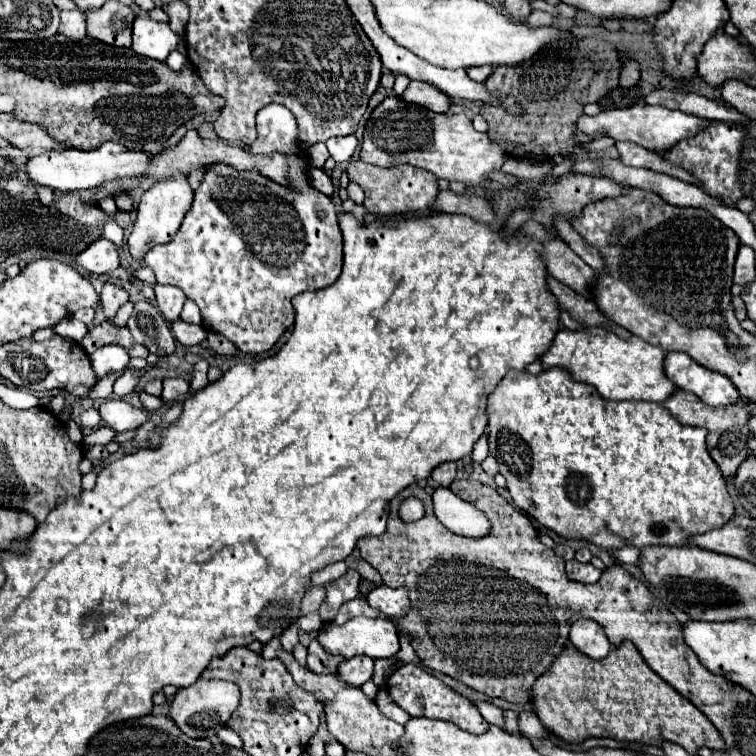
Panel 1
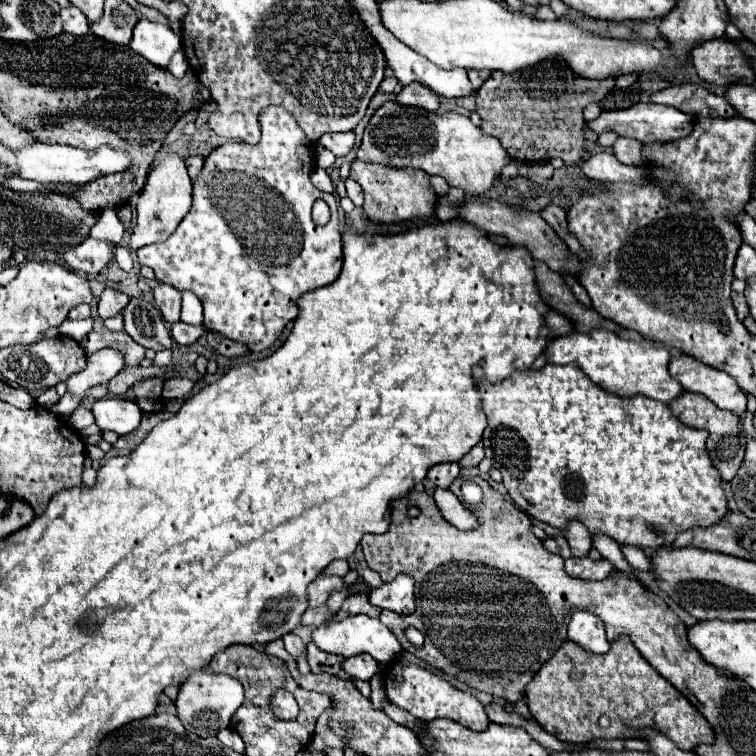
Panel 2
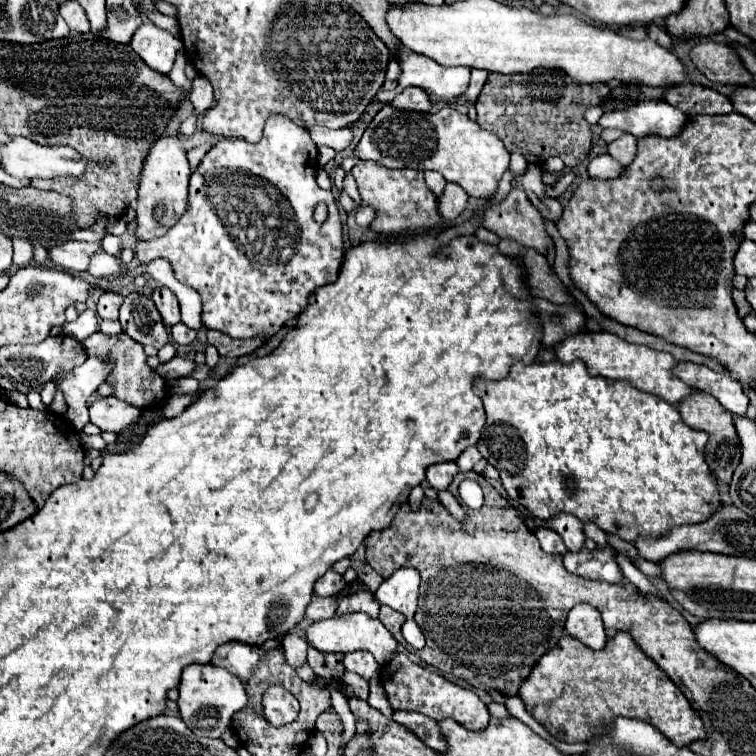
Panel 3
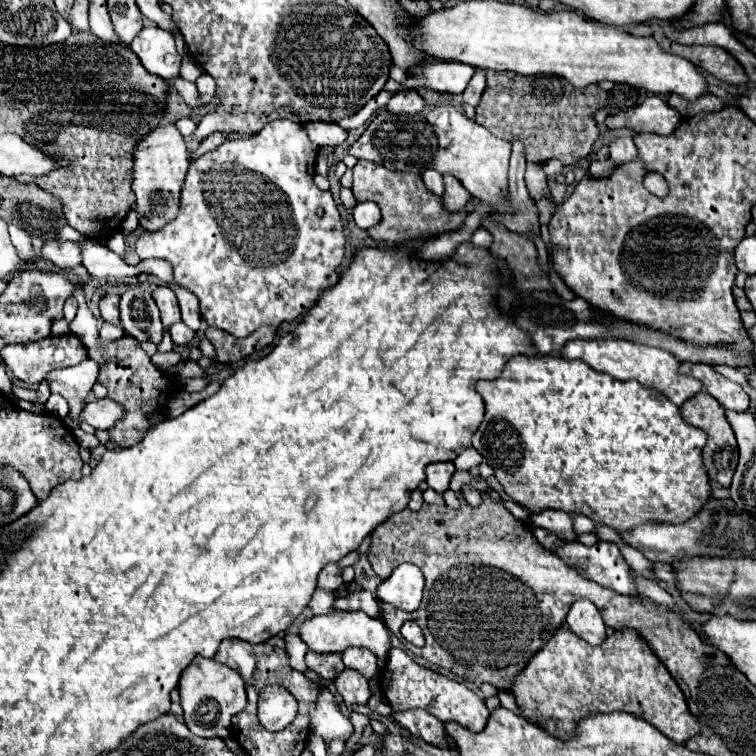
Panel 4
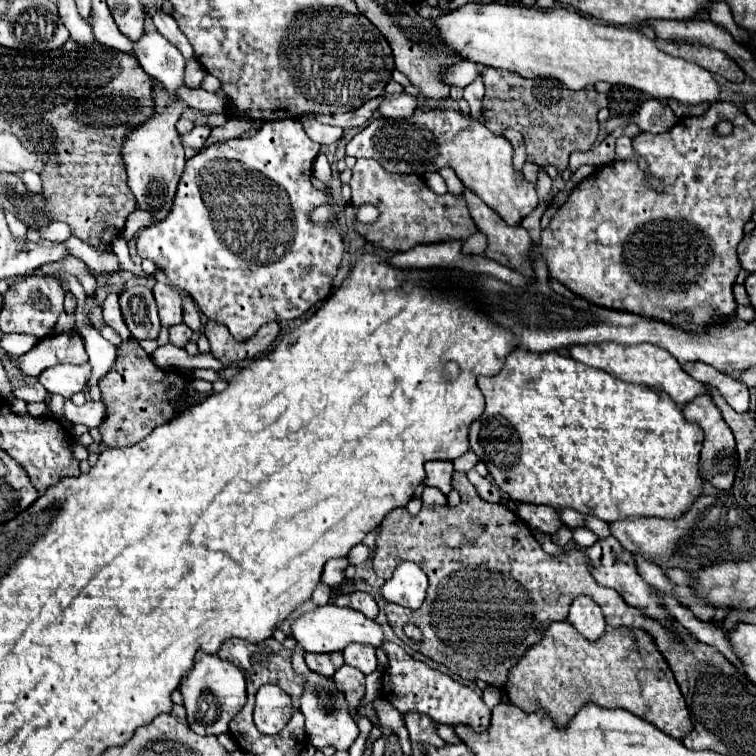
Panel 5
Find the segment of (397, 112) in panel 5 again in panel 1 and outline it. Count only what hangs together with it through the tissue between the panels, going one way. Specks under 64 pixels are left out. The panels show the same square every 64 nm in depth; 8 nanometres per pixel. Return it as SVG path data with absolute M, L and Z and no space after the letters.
M410 82L406 92L402 94L402 100L408 100L412 104L418 104L422 108L428 108L432 112L446 112L450 106L450 98L444 96L438 88L426 82Z

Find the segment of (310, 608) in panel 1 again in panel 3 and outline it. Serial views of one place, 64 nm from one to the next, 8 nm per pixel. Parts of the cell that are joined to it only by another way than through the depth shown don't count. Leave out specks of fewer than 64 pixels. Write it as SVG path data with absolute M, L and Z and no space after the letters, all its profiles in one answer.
M332 568L324 576L320 576L314 584L314 592L318 596L332 596L332 594L338 594L342 588L344 588L344 578Z

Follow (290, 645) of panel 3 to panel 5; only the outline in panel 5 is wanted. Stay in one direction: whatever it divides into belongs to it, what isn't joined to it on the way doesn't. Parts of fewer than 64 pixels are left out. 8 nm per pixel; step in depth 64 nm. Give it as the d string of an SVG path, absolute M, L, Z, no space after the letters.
M296 646L294 654L292 654L292 666L298 674L302 674L306 678L304 684L304 694L298 700L298 708L306 718L306 734L312 742L314 748L324 748L324 746L332 746L336 750L350 750L350 746L354 744L354 740L358 738L360 730L358 724L352 720L350 716L350 708L348 708L348 700L346 696L338 690L336 682L332 678L320 676L316 672L312 672L306 662L304 662L304 650L300 646Z

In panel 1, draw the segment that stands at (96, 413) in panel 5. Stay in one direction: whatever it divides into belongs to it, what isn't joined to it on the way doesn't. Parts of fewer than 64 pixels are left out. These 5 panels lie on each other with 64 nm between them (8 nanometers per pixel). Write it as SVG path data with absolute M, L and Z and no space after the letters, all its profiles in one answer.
M108 398L106 402L102 402L98 406L98 412L102 416L104 426L116 430L116 432L128 432L128 430L136 430L142 422L148 420L146 412L124 402L124 400L114 400Z

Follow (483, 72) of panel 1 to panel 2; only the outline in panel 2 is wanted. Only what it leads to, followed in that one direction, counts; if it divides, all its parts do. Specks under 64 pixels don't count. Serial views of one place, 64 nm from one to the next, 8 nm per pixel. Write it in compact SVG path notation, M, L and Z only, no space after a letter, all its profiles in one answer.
M468 70L468 78L470 78L470 82L472 82L474 92L476 92L484 82L486 82L488 76L490 76L488 70Z

